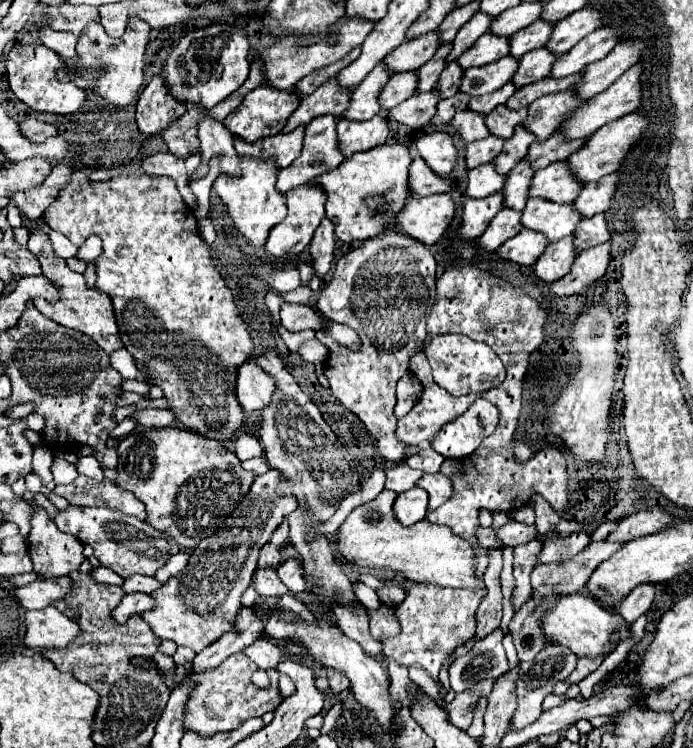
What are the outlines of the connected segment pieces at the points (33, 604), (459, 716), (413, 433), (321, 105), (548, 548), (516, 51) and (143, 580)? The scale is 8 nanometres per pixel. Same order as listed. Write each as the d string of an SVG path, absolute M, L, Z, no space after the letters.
M52 577L36 579L34 583L18 587L12 591L12 595L24 609L44 609L52 605L52 601L62 599L68 591L70 591L68 577Z
M488 681L488 683L476 683L472 689L468 689L466 692L456 693L454 701L450 705L444 705L442 707L448 711L448 717L450 717L450 723L452 725L466 731L471 725L473 718L470 713L474 711L476 707L476 701L480 697L486 697L494 687L494 681Z
M414 355L412 361L410 361L410 373L414 377L420 379L422 387L424 387L424 393L420 397L420 401L414 405L414 409L398 419L398 429L396 429L396 435L400 441L406 441L406 443L414 443L414 441L424 441L424 439L430 439L430 433L438 433L450 419L456 419L460 413L464 413L464 409L468 405L472 405L480 395L466 395L466 397L452 397L448 391L444 391L440 385L434 383L432 379L432 369L426 355Z
M330 79L320 89L316 89L316 93L302 97L298 109L288 117L288 123L282 129L282 133L290 133L290 131L294 131L300 125L308 125L312 119L316 119L320 115L338 117L340 113L344 113L348 109L350 93L352 91L342 89L336 83L336 79Z
M584 531L570 533L568 537L544 537L538 561L540 563L556 563L556 561L572 559L588 543L590 543L590 535Z
M540 19L536 23L520 29L518 33L514 33L510 37L510 55L520 59L524 53L544 47L548 37L552 35L552 29L554 29L554 25L548 25L546 21L540 21Z
M134 575L130 579L124 579L124 583L122 583L124 593L134 593L134 591L152 593L158 587L162 587L162 583L158 583L154 577L144 577L144 575Z

